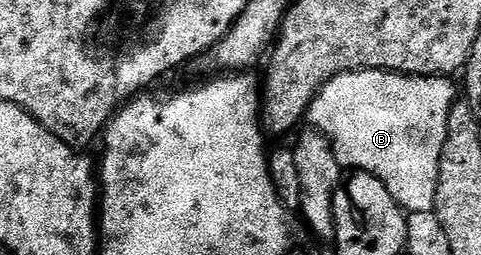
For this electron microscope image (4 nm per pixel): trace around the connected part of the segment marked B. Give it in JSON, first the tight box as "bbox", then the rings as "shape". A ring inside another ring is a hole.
{"bbox":[308,69,456,214],"shape":[[[357,69],[341,73],[327,81],[313,97],[308,121],[329,139],[338,164],[347,170],[363,169],[372,174],[396,199],[407,214],[428,212],[436,203],[436,187],[440,175],[440,155],[448,133],[448,115],[456,94],[449,76],[411,77],[404,73],[388,73],[384,69]]]}

